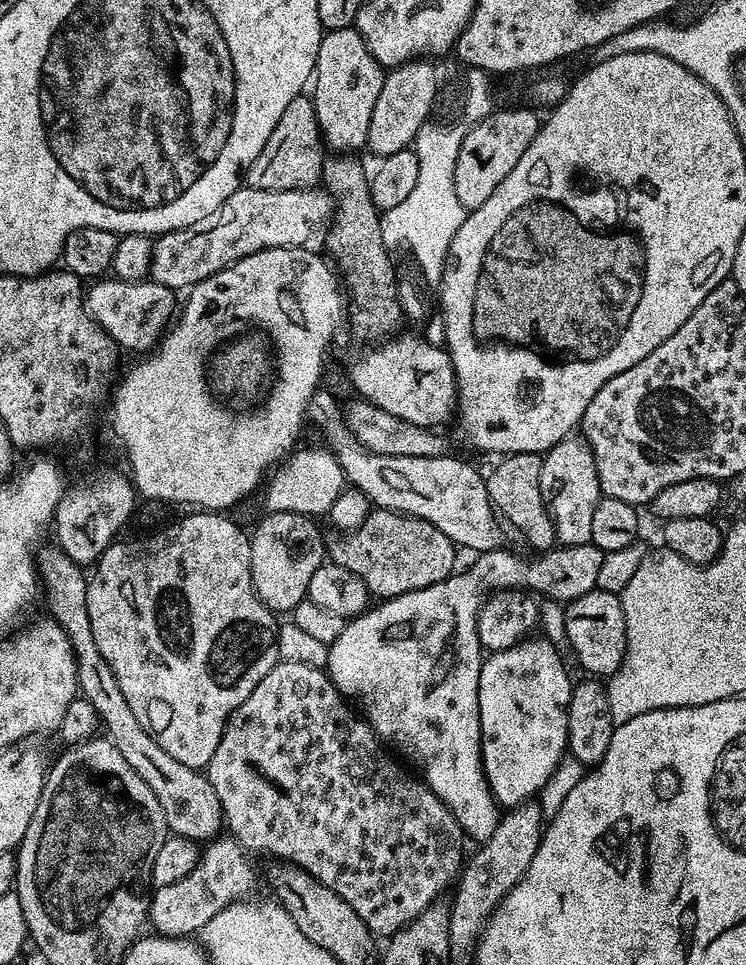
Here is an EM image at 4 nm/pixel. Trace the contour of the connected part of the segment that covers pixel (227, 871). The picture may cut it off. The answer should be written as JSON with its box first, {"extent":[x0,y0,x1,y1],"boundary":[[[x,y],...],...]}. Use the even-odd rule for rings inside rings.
{"extent":[146,660,466,938],"boundary":[[[284,660],[277,662],[270,670],[270,674],[266,674],[266,678],[262,678],[262,682],[254,686],[254,694],[250,694],[250,698],[246,698],[246,702],[242,702],[242,706],[234,710],[218,742],[218,750],[214,750],[214,758],[210,758],[206,769],[208,781],[216,788],[220,803],[224,805],[224,820],[228,822],[232,820],[232,832],[241,845],[209,843],[206,851],[194,866],[194,870],[190,870],[190,874],[186,874],[182,882],[174,882],[170,886],[155,889],[151,893],[150,903],[146,908],[147,919],[156,927],[153,929],[162,936],[188,938],[203,930],[206,922],[214,918],[214,914],[218,914],[231,904],[249,899],[253,895],[252,887],[256,884],[256,868],[252,865],[248,852],[269,852],[270,855],[276,856],[272,858],[279,858],[281,861],[304,868],[314,879],[330,886],[334,894],[341,896],[352,907],[354,914],[358,914],[358,918],[366,922],[372,935],[377,938],[391,938],[396,932],[403,930],[407,924],[414,922],[418,914],[425,912],[431,904],[437,903],[443,897],[440,895],[448,887],[451,889],[454,881],[460,876],[462,861],[466,856],[463,852],[466,837],[460,823],[454,818],[454,814],[428,789],[423,779],[413,775],[403,763],[395,764],[388,757],[387,751],[389,752],[389,749],[368,725],[363,715],[336,689],[324,668],[315,668],[312,665],[304,665],[302,662]]]}

